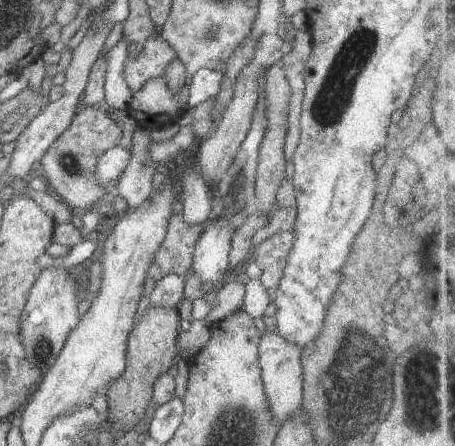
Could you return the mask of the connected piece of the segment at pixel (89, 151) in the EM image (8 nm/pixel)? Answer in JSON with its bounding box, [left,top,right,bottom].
[40,104,122,210]

